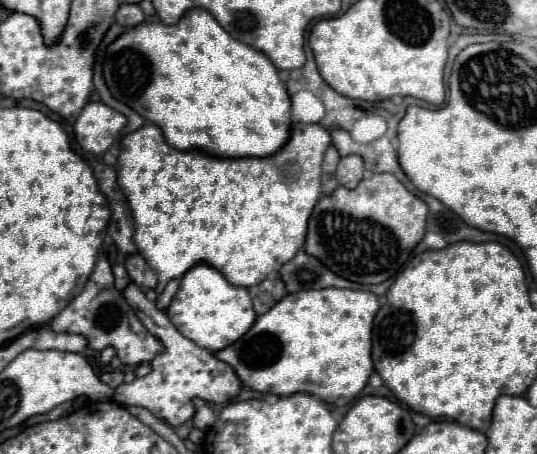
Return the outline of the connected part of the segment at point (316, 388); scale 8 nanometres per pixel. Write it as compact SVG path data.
M322 288L288 294L266 314L258 316L254 326L238 342L234 342L234 346L216 352L216 358L234 366L236 374L242 378L242 384L250 386L252 390L278 396L308 392L328 404L346 406L362 392L370 374L374 372L370 350L372 322L378 308L378 296L363 289Z

